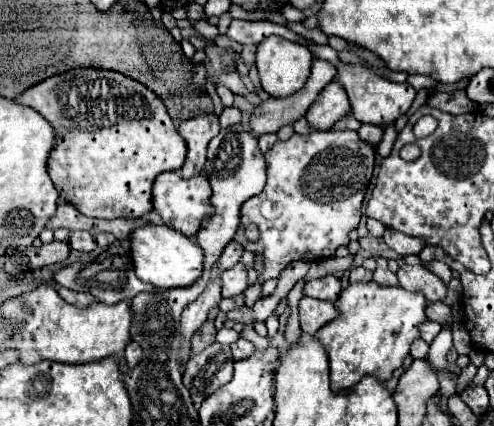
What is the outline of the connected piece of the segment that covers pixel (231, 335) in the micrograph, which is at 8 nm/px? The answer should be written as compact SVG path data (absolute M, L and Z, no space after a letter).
M223 327L219 331L217 331L215 340L220 344L224 344L224 346L228 346L228 344L232 344L232 342L236 342L240 338L240 334L236 332L233 328Z

